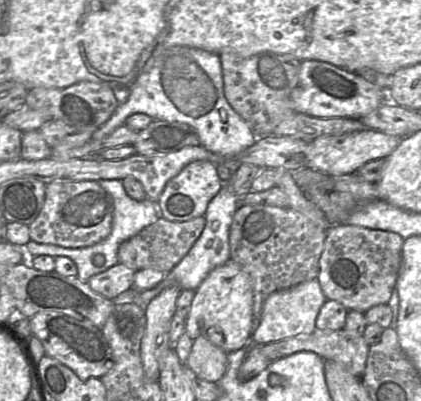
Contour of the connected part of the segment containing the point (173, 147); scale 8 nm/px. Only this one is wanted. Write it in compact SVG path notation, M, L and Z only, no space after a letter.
M152 121L138 132L133 146L143 156L167 155L187 146L200 145L196 130L184 123Z

